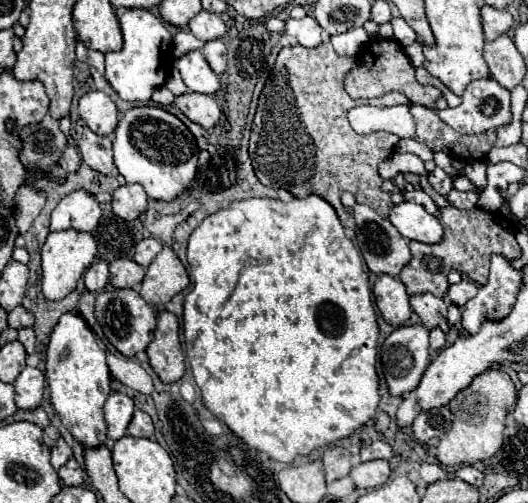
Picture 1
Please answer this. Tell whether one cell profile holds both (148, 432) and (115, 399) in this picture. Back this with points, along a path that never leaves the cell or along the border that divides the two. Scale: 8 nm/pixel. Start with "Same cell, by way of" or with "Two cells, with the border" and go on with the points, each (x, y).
Two cells, with the border (127, 435), (128, 426), (132, 421), (136, 409)

